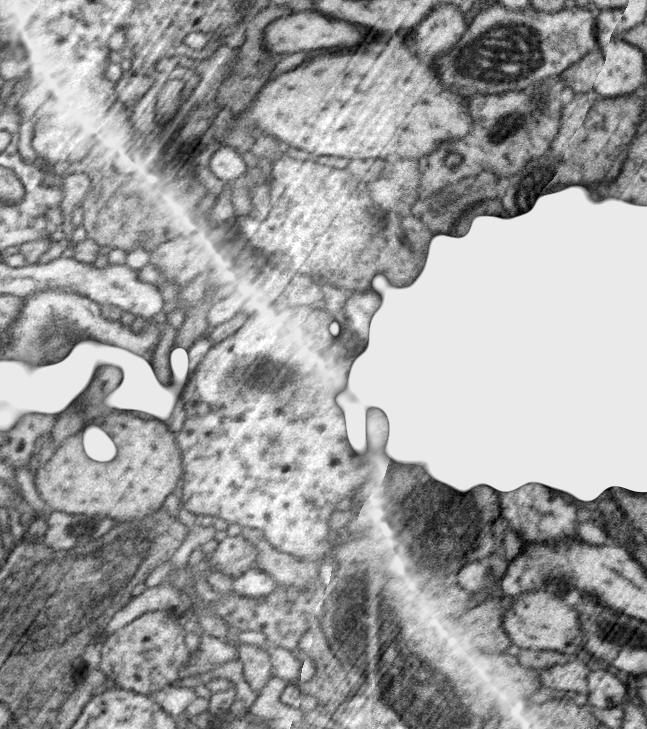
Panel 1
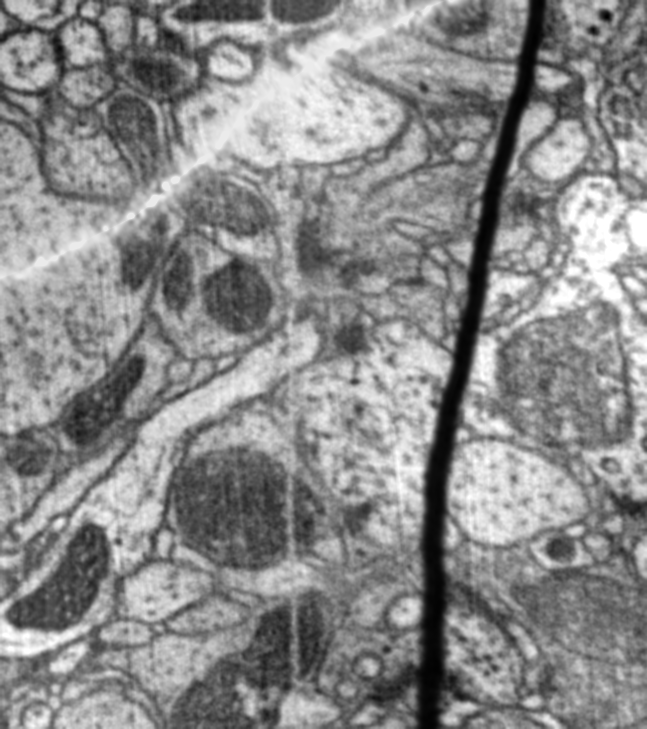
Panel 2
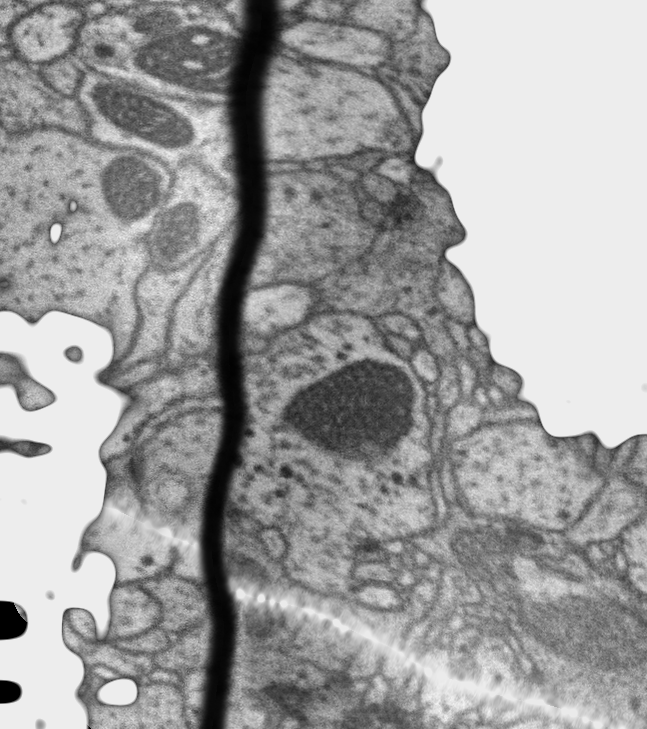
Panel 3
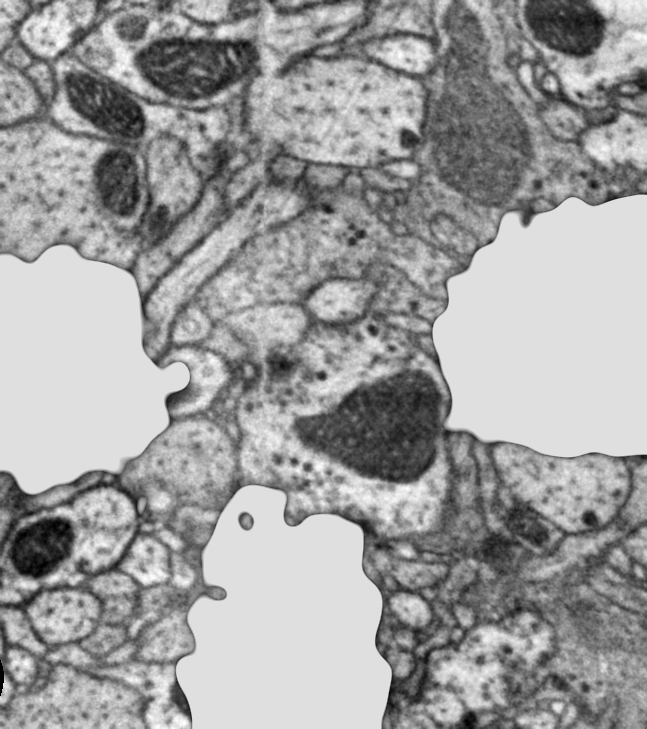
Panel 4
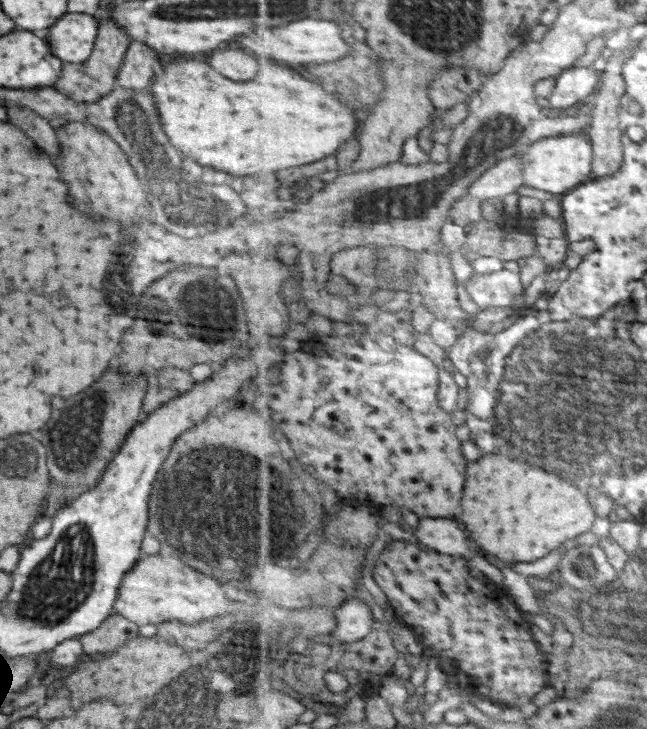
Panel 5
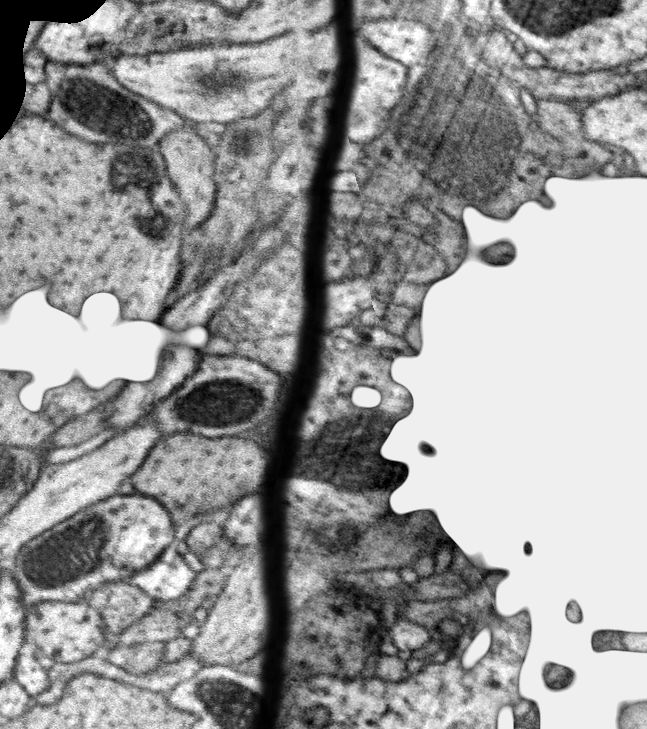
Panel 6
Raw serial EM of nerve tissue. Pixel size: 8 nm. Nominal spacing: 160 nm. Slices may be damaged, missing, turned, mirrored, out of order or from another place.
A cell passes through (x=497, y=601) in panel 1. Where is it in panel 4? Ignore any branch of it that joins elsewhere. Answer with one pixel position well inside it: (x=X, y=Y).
(x=119, y=593)

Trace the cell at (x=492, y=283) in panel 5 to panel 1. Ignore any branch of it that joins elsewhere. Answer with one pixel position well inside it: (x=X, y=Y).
(x=116, y=285)

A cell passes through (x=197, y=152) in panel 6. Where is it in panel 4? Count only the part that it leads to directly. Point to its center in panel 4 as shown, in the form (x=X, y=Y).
(x=175, y=187)

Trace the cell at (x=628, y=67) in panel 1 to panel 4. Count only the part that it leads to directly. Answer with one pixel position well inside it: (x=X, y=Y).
(x=52, y=30)

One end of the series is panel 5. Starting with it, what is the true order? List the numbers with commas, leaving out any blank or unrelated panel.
5, 2, 1, 3, 4, 6

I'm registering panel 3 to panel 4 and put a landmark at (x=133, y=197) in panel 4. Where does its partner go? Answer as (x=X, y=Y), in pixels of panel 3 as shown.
(x=151, y=194)

